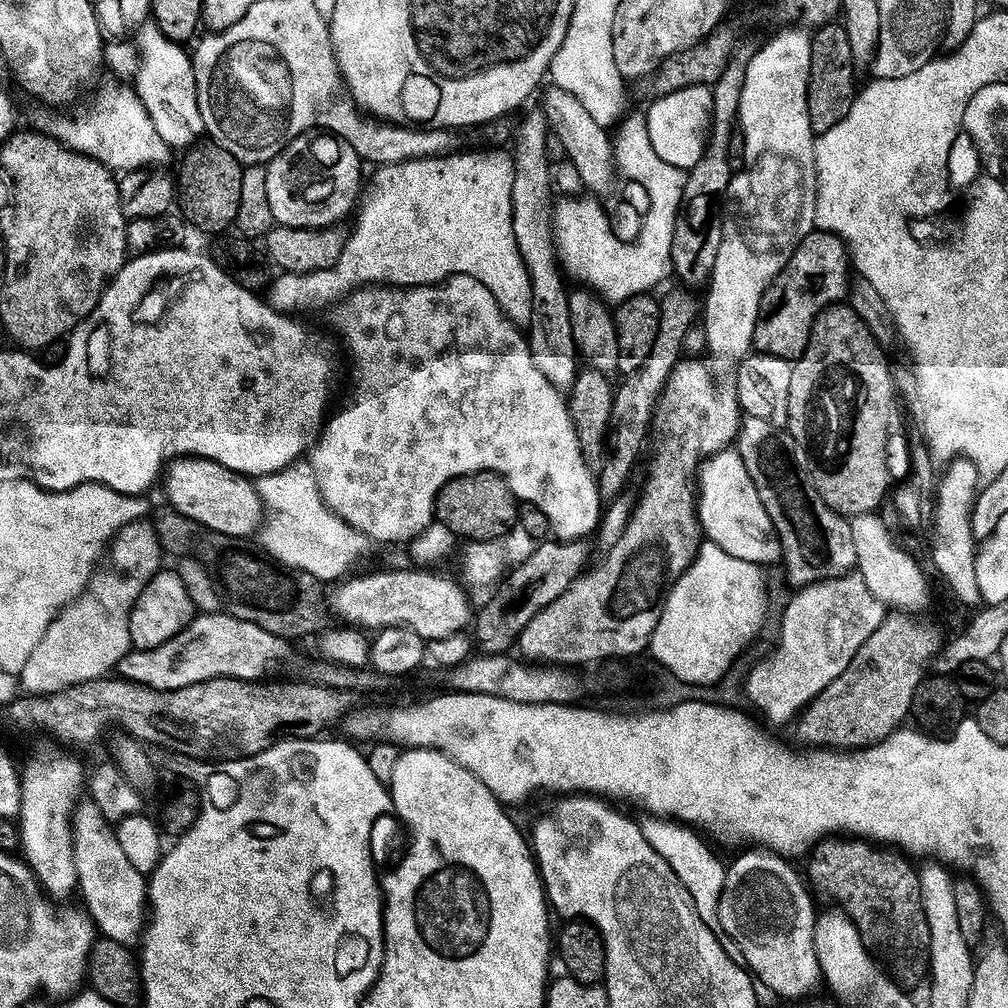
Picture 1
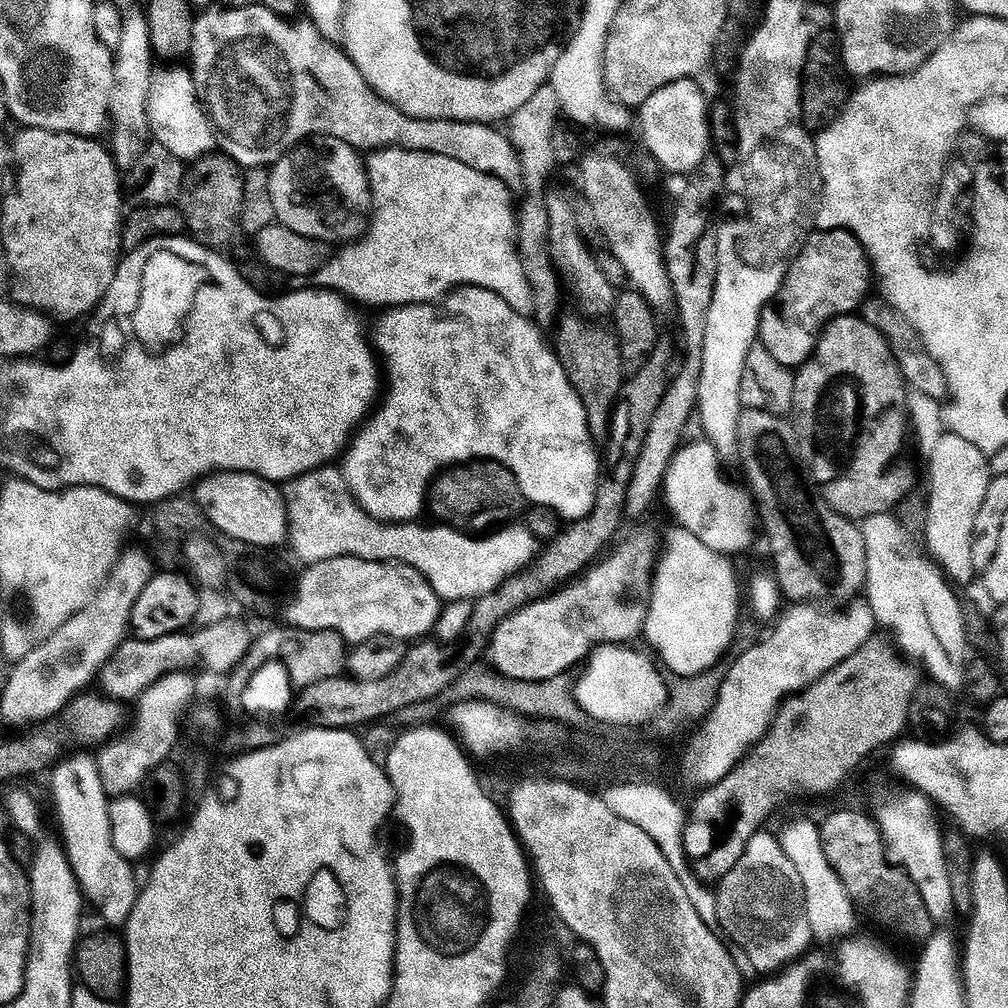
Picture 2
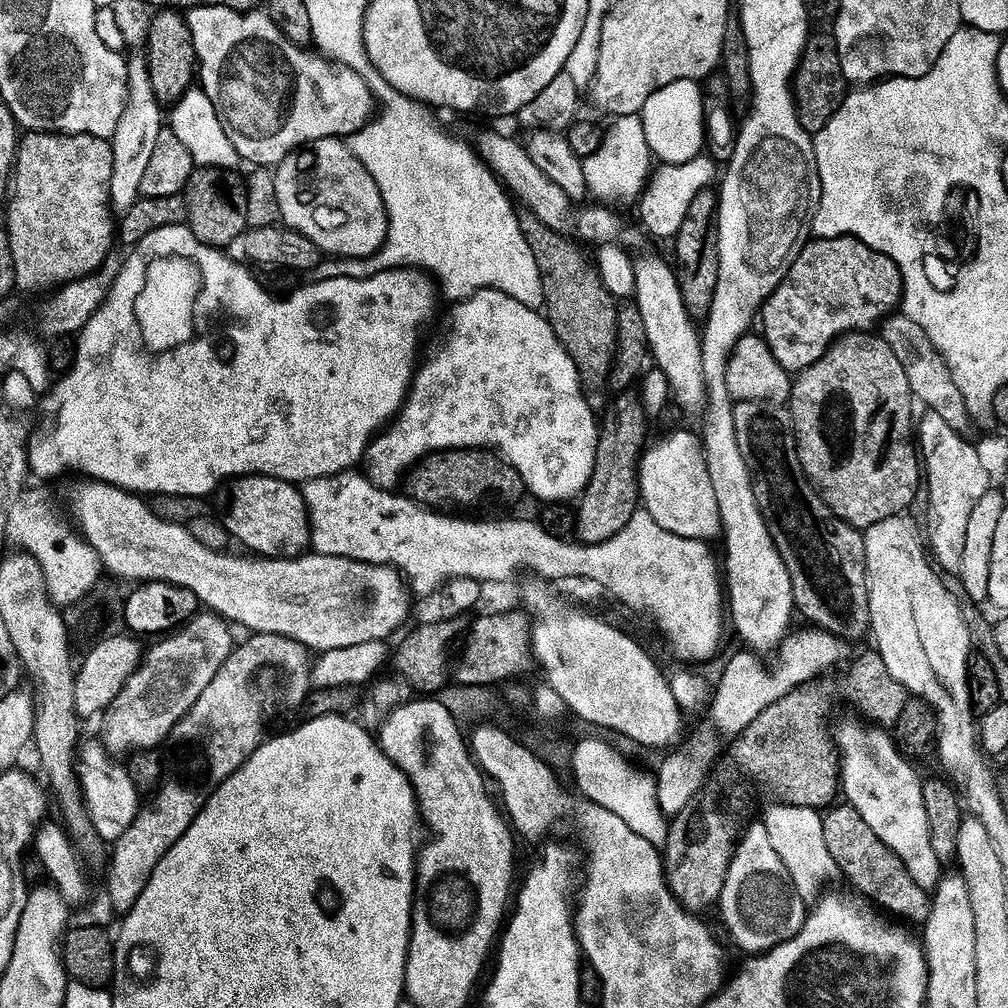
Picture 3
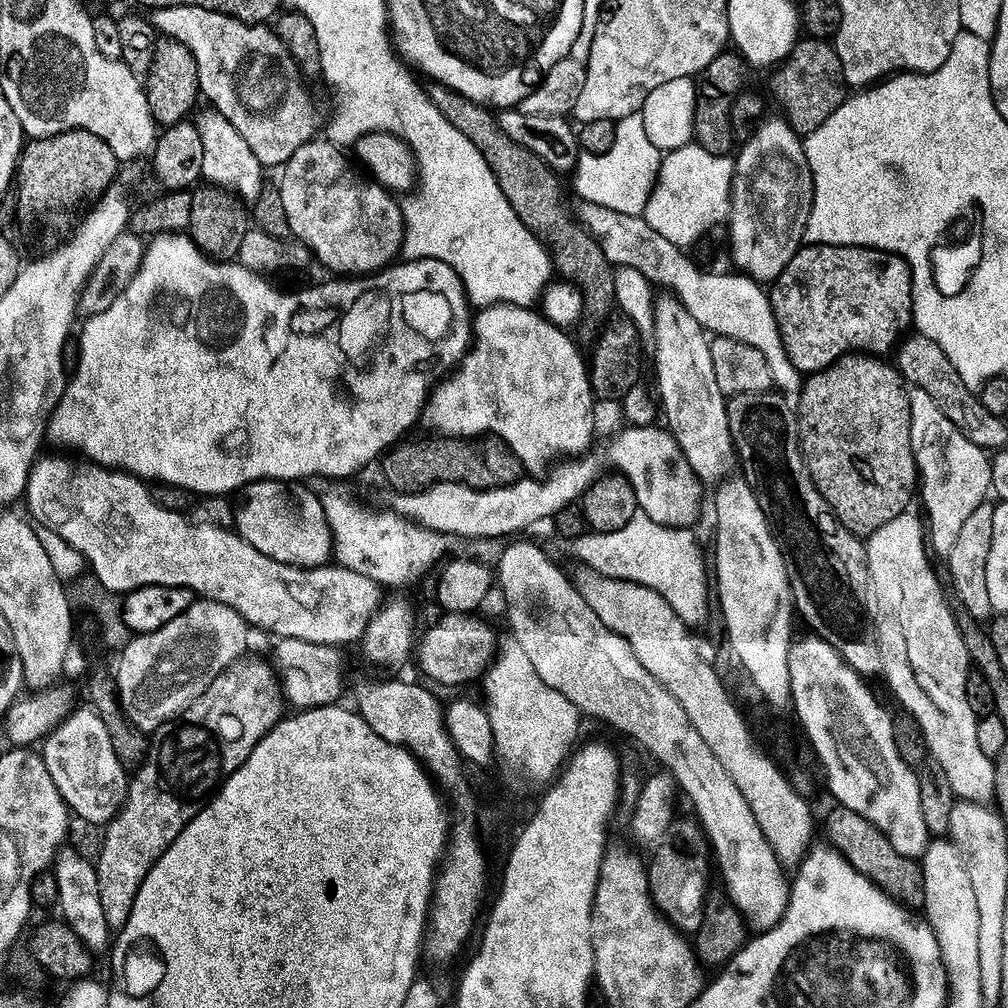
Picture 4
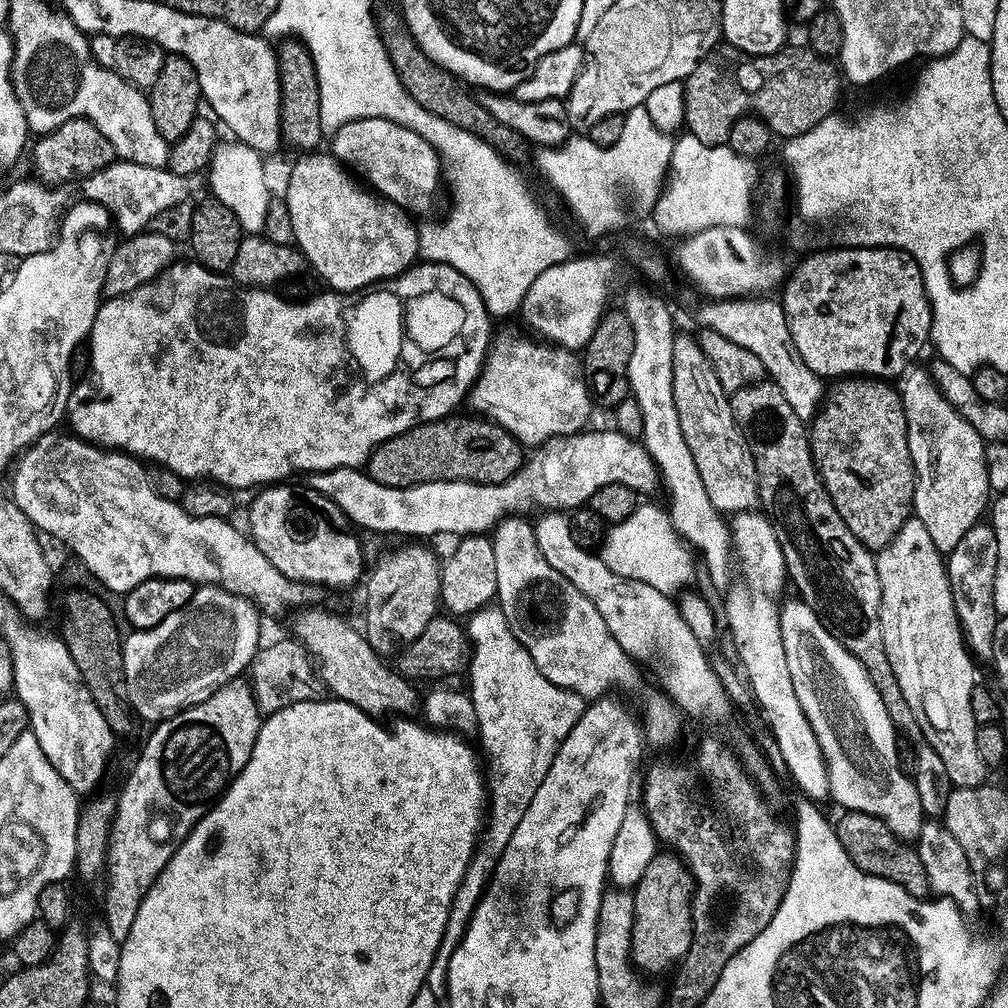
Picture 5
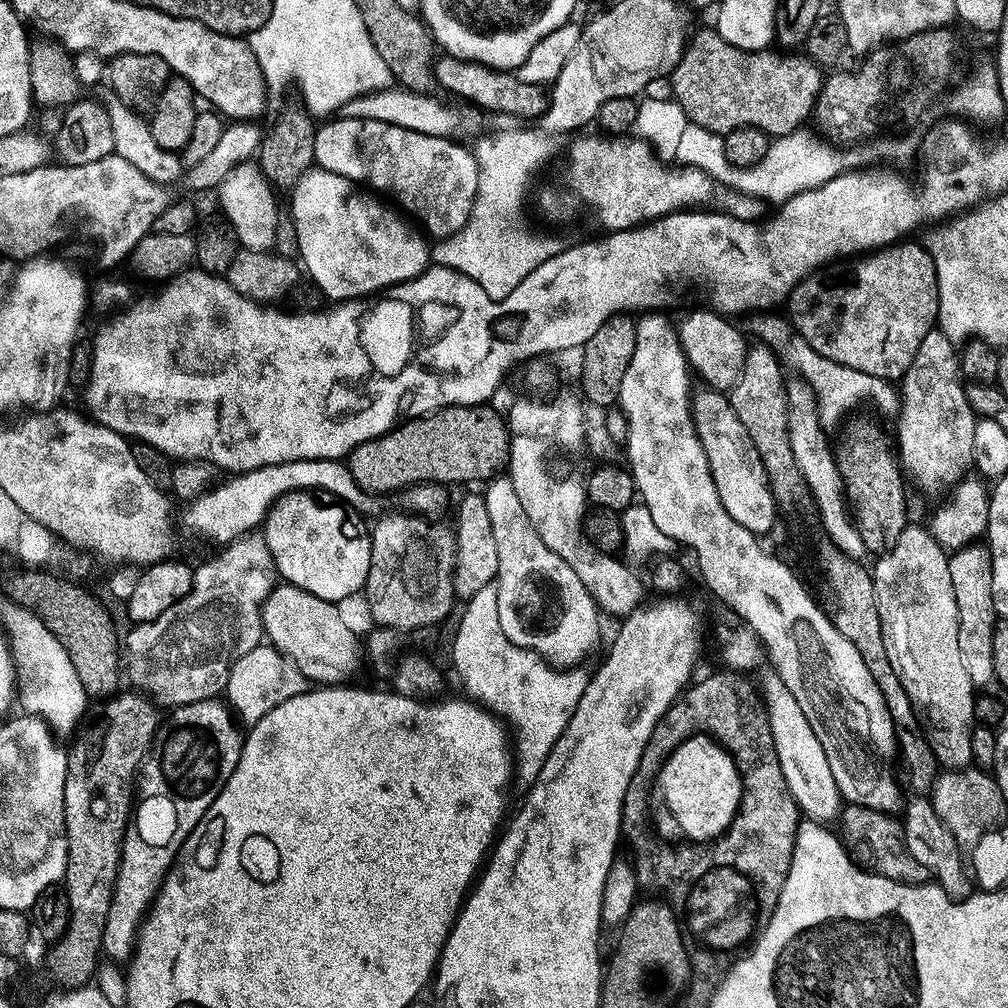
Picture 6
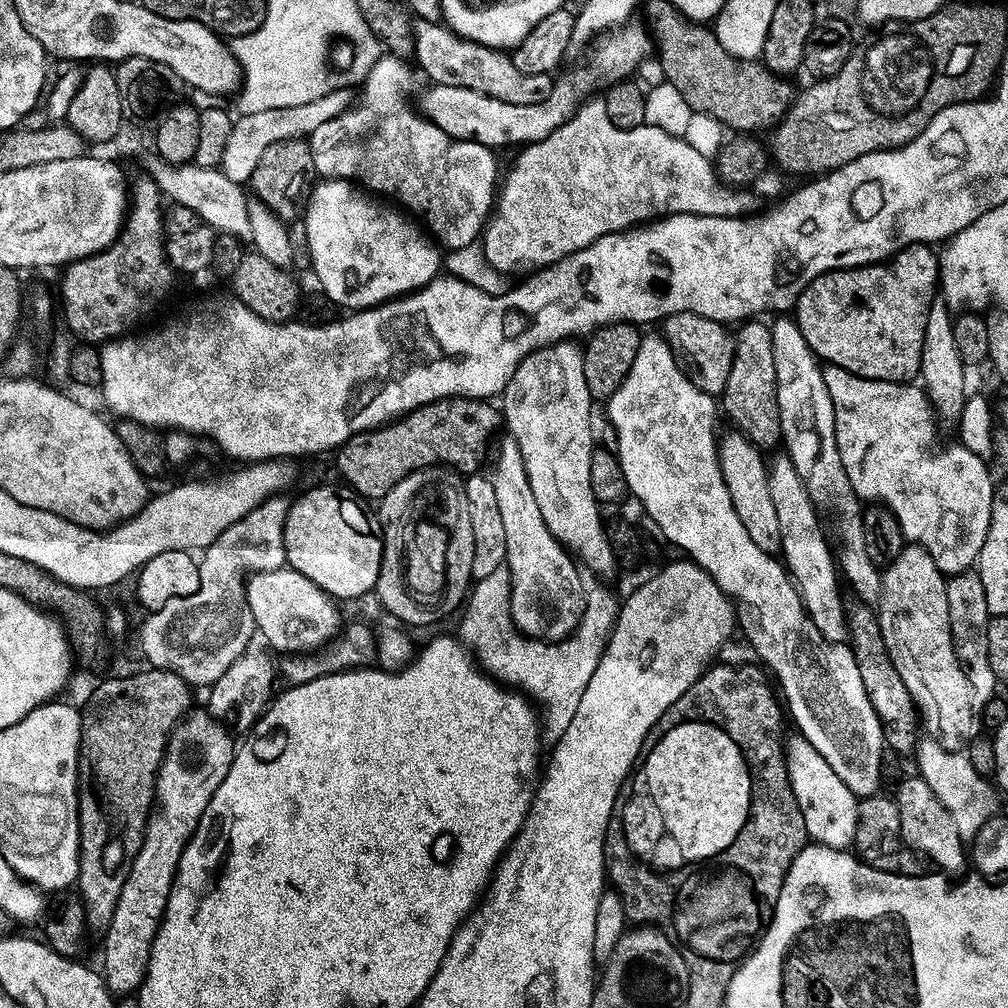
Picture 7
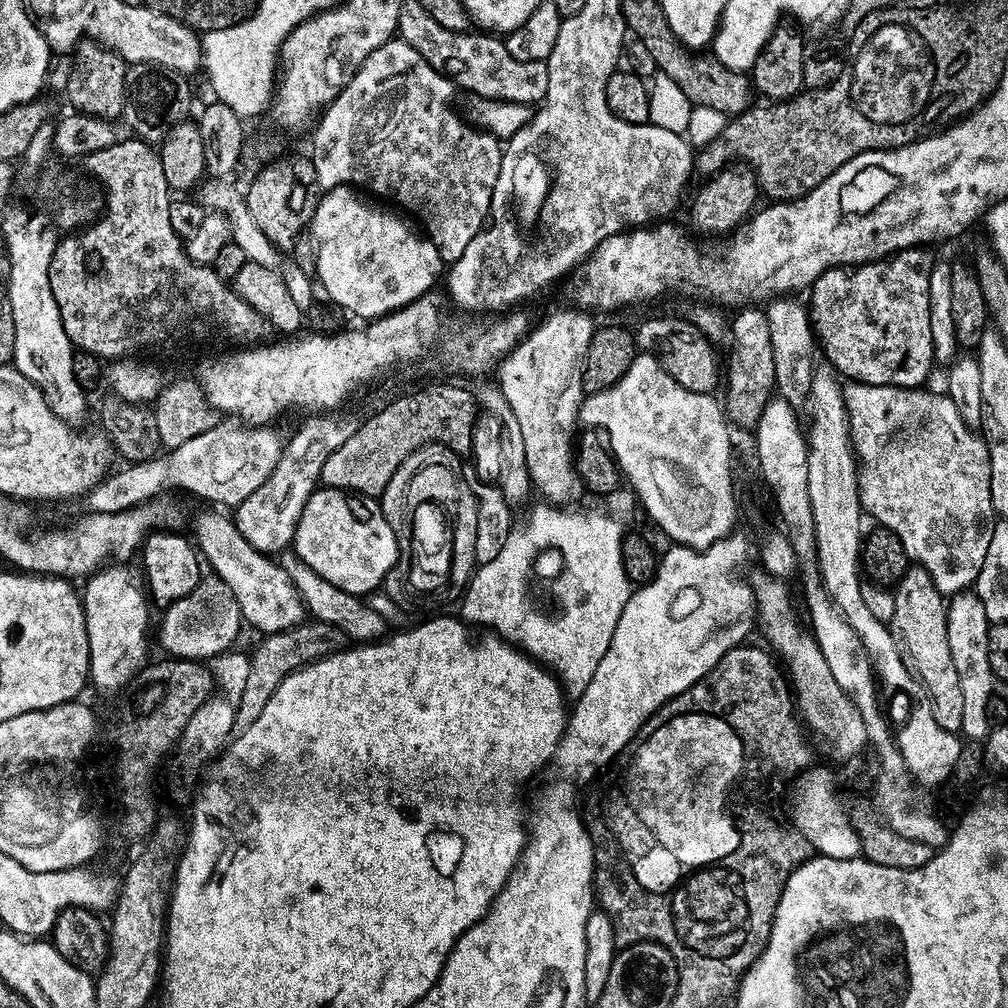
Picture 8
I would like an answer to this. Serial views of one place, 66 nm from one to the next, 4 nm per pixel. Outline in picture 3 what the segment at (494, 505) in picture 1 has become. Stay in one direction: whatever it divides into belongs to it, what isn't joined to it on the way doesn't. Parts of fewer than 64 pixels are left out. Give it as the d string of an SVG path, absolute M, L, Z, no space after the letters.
M445 448L443 452L431 452L429 456L423 457L411 469L410 477L412 476L412 492L410 491L411 499L415 500L421 506L435 506L437 509L447 509L447 504L512 504L520 495L525 495L526 489L522 478L518 474L518 470L514 470L514 466L510 466L510 462L506 462L504 457L495 450L486 448Z

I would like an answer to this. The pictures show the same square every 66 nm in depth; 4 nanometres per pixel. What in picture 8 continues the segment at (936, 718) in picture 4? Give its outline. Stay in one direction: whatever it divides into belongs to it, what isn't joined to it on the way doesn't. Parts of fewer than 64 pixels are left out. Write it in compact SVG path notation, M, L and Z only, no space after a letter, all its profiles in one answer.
M910 566L904 577L895 584L894 618L892 636L902 654L906 670L916 677L919 687L924 688L927 703L932 705L934 718L948 732L959 733L962 722L962 690L958 686L958 670L954 670L954 658L950 658L950 642L946 642L948 605L943 592L934 586L934 578L919 566Z

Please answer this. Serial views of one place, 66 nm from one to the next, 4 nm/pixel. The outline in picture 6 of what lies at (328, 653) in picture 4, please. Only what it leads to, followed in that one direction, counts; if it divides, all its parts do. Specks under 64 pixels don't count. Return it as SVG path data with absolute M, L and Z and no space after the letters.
M261 642L258 646L254 646L254 650L242 654L242 658L234 662L228 675L226 700L231 711L245 725L251 726L266 714L270 714L274 706L282 706L282 702L290 702L290 698L309 691L309 688L310 681L304 677L302 670L298 670L298 666L289 656L283 656L274 645Z

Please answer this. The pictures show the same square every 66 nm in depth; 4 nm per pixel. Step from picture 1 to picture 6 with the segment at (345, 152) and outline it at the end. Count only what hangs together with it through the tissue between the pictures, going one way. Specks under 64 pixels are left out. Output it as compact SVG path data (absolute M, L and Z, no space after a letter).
M313 166L292 185L290 195L292 195L290 219L298 230L299 263L307 275L308 272L312 275L309 276L311 283L317 284L329 301L358 300L383 293L396 284L405 284L406 281L413 280L429 267L430 244L427 244L429 241L419 231L416 233L399 211L391 212L383 199L369 194L352 181L325 168Z

